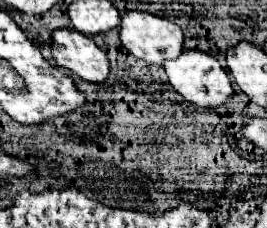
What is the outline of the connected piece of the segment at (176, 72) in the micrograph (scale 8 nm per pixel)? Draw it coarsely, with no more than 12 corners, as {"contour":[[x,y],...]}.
{"contour":[[183,50],[163,66],[175,92],[213,110],[235,94],[211,54]]}

